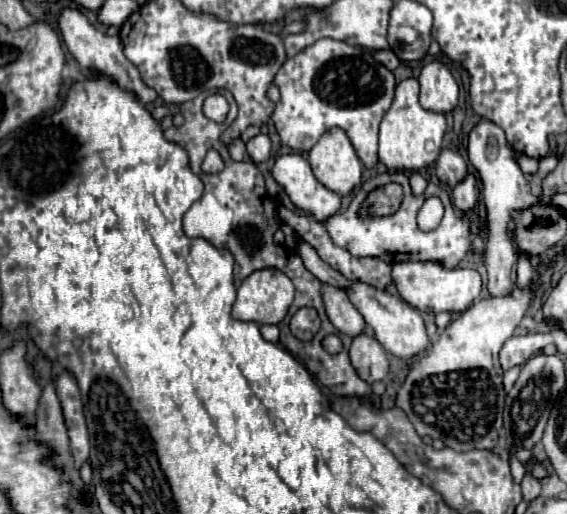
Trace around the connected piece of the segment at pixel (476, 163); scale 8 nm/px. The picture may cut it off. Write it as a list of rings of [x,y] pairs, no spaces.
[[[480,120],[468,140],[468,158],[482,180],[482,196],[486,210],[524,210],[538,204],[538,198],[530,192],[530,186],[514,160],[514,150],[506,142],[504,130],[490,120]]]

